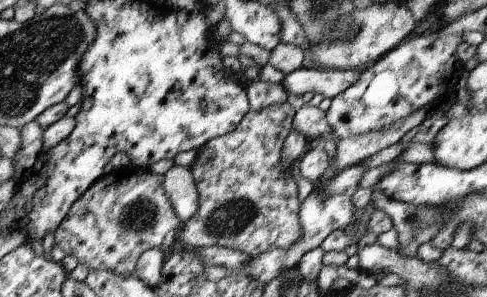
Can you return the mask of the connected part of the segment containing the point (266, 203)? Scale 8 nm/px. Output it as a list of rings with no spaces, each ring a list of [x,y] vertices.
[[[288,102],[274,104],[258,112],[250,110],[244,114],[232,134],[214,138],[206,142],[200,150],[196,150],[196,160],[188,170],[198,190],[200,208],[186,224],[182,224],[176,240],[182,240],[188,250],[222,246],[256,258],[270,250],[288,250],[302,238],[304,230],[298,218],[300,208],[296,200],[296,184],[290,176],[290,170],[284,170],[280,166],[280,150],[284,146],[286,136],[292,132],[294,114],[296,112],[290,108]]]

